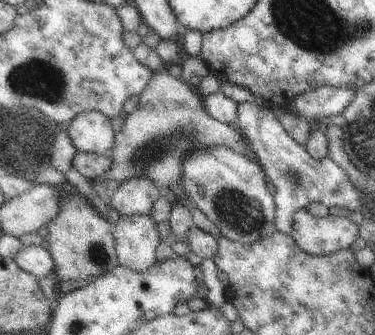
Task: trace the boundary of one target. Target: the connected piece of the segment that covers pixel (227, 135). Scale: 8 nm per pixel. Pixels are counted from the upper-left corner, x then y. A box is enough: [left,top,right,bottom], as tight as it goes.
[95,70,254,193]

